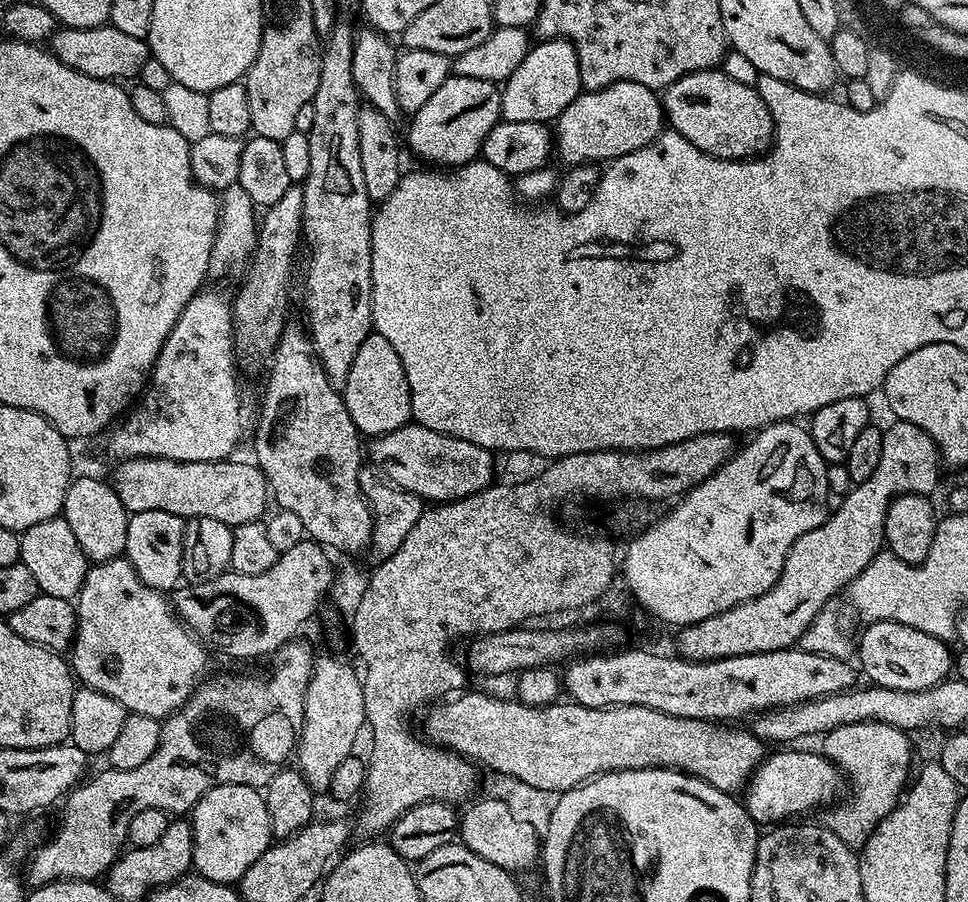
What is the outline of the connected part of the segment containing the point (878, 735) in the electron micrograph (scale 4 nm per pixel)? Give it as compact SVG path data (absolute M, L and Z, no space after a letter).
M876 721L854 722L823 733L823 756L836 765L852 789L841 804L833 803L823 813L822 820L831 832L838 834L838 838L854 850L863 848L870 834L894 811L906 791L913 771L912 744L908 738L907 731Z

